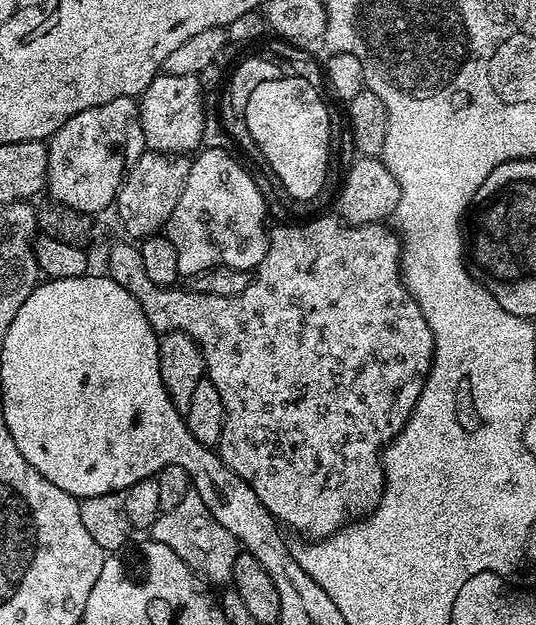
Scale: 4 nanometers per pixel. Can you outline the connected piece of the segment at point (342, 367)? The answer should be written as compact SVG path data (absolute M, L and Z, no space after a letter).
M331 213L331 215L319 215L316 219L309 220L308 223L287 223L284 227L272 226L269 231L269 242L267 244L265 257L259 263L248 287L233 297L211 296L209 293L199 292L194 289L188 289L187 287L186 291L183 285L176 285L174 287L158 287L157 285L153 285L153 281L149 281L149 276L145 274L145 268L141 262L141 253L139 252L138 246L131 241L126 242L127 243L115 243L108 249L107 267L105 267L106 274L110 275L113 281L117 281L117 285L121 285L121 289L129 289L129 293L133 293L133 297L137 297L137 305L141 305L141 309L145 313L149 325L153 325L153 329L160 336L168 335L174 331L180 331L189 337L193 337L193 341L201 349L205 378L213 385L217 385L217 393L221 393L221 405L225 405L223 428L221 429L221 437L219 438L219 446L217 448L220 457L225 461L225 465L229 465L229 469L233 469L233 473L237 473L237 477L241 477L241 481L245 481L249 485L249 489L253 489L253 493L257 493L257 497L261 497L261 505L265 505L265 509L269 509L269 513L272 517L278 519L284 528L292 527L295 531L304 531L304 533L307 534L304 536L310 537L312 540L327 539L333 533L337 533L341 530L342 527L346 527L348 523L358 520L360 517L370 515L383 496L383 451L392 439L395 439L403 432L403 426L407 424L419 400L421 389L427 380L427 374L431 368L431 360L435 358L435 342L433 341L433 335L429 329L429 325L425 321L425 317L421 313L417 301L408 293L406 285L403 284L401 244L398 234L396 234L390 226L384 225L383 223L361 223L358 225L345 223L339 218L338 214L335 213Z

